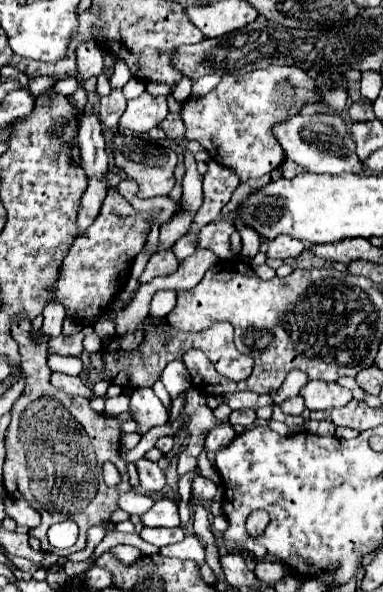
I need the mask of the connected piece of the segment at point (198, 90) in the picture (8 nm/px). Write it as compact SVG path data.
M204 75L204 77L200 77L200 79L194 81L194 85L192 85L190 99L196 99L196 97L202 97L202 95L210 93L220 81L222 81L222 77L218 77L218 75Z

